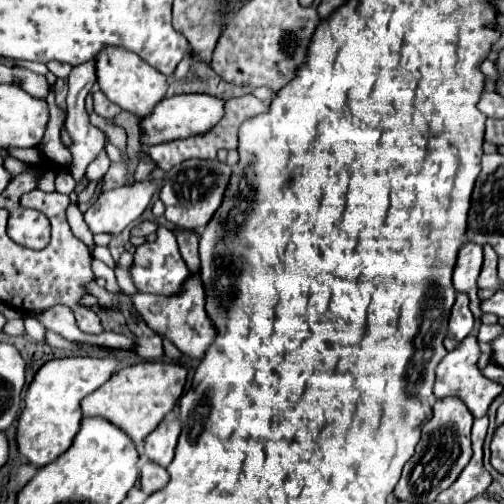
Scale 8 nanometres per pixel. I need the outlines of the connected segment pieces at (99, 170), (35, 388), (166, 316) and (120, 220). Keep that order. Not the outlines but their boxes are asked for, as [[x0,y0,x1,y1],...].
[[85,152,111,186],[17,356,119,466],[131,274,217,360],[85,182,157,234]]

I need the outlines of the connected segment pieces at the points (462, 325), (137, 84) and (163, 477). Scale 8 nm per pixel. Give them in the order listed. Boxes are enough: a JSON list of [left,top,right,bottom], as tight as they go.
[[443,294,473,352],[95,46,169,118],[141,462,169,496]]

